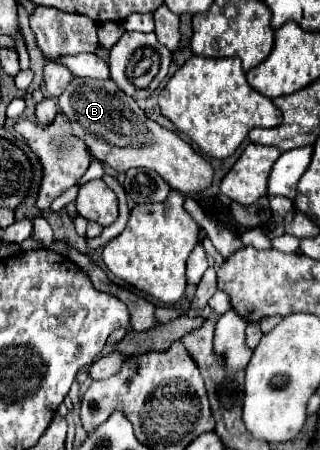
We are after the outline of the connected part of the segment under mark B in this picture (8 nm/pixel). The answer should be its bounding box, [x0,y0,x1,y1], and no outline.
[57,78,215,194]

